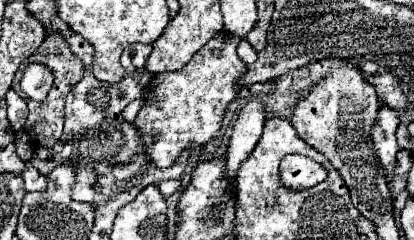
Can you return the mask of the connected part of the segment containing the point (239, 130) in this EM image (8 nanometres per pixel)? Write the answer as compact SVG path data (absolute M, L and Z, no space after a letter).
M250 99L246 103L244 111L240 111L240 115L234 123L232 137L230 137L228 163L226 163L226 173L228 173L230 179L236 177L236 171L242 165L242 161L256 147L256 143L262 135L264 121L266 121L266 109L264 109L262 101L260 99Z

